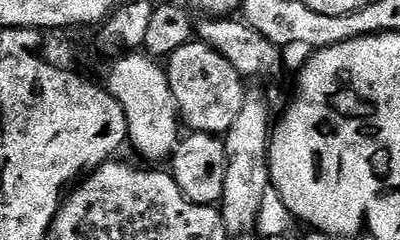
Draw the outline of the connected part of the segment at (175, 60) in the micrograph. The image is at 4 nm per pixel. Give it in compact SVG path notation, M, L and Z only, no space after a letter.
M192 41L181 45L166 60L165 70L169 89L173 89L175 108L179 110L180 120L191 126L190 130L205 135L222 136L233 125L234 118L241 111L245 98L244 76L220 51L214 51L207 43Z

